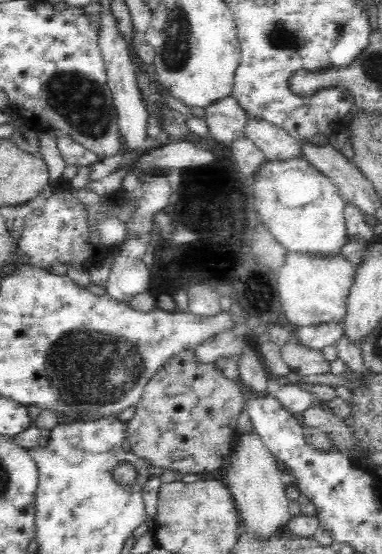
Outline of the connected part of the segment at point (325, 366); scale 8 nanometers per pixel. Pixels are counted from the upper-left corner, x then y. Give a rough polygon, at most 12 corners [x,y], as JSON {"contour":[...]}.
{"contour":[[291,339],[282,347],[291,372],[301,376],[331,373],[322,350],[309,350]]}

